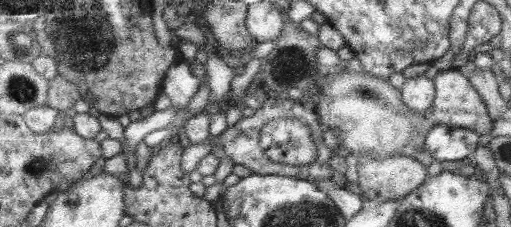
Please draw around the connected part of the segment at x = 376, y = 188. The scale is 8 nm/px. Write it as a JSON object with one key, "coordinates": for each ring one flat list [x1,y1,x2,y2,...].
{"coordinates":[[399,154,398,156,386,158,371,158,359,155,359,173,361,197,365,199,365,205,369,206,377,201,400,200,423,186,429,179,427,167,414,157]]}

